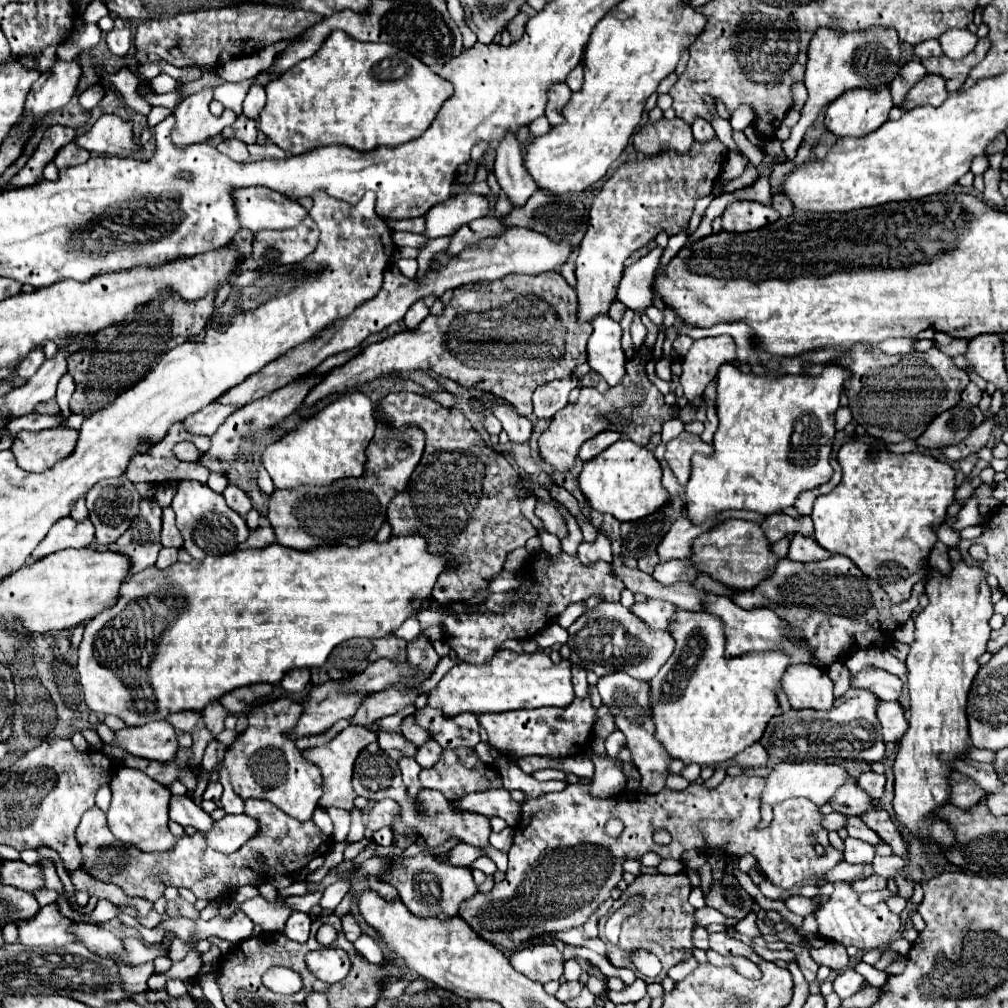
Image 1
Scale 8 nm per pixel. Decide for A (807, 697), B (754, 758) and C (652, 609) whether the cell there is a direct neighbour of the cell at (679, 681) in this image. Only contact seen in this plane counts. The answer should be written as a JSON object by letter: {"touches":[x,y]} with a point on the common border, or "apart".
{"A":{"touches":[781,676]},"B":{"touches":[744,750]},"C":{"touches":[673,618]}}

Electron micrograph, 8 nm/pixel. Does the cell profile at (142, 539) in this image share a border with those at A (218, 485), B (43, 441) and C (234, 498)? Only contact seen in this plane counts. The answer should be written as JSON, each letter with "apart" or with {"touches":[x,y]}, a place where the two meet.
{"A":"apart","B":"apart","C":"apart"}

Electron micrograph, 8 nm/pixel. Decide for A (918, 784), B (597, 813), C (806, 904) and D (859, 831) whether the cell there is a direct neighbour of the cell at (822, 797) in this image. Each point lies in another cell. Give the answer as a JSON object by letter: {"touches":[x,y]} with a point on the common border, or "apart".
{"A":"apart","B":{"touches":[798,797]},"C":"apart","D":"apart"}

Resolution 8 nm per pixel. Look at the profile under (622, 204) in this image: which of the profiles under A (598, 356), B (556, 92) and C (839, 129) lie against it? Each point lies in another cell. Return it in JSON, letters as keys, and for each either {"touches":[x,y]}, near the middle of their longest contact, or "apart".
{"A":{"touches":[597,315]},"B":"apart","C":"apart"}

